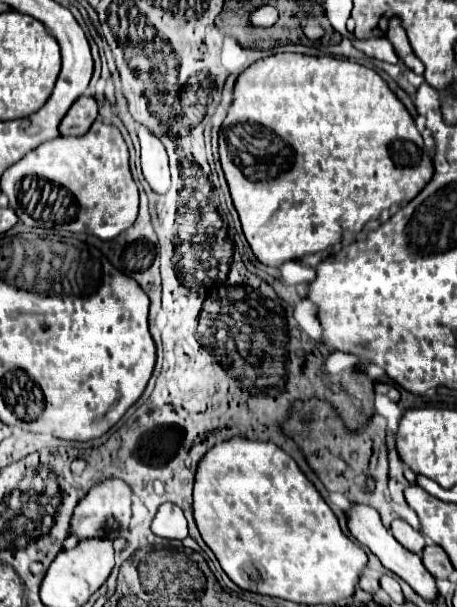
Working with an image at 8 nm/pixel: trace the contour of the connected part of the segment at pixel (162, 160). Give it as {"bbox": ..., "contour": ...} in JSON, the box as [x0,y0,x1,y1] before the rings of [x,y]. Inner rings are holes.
{"bbox":[138,127,170,195],"contour":[[[140,127],[138,131],[140,145],[142,145],[142,173],[154,193],[164,195],[170,189],[170,169],[168,169],[168,155],[162,141],[152,135],[148,129]]]}

